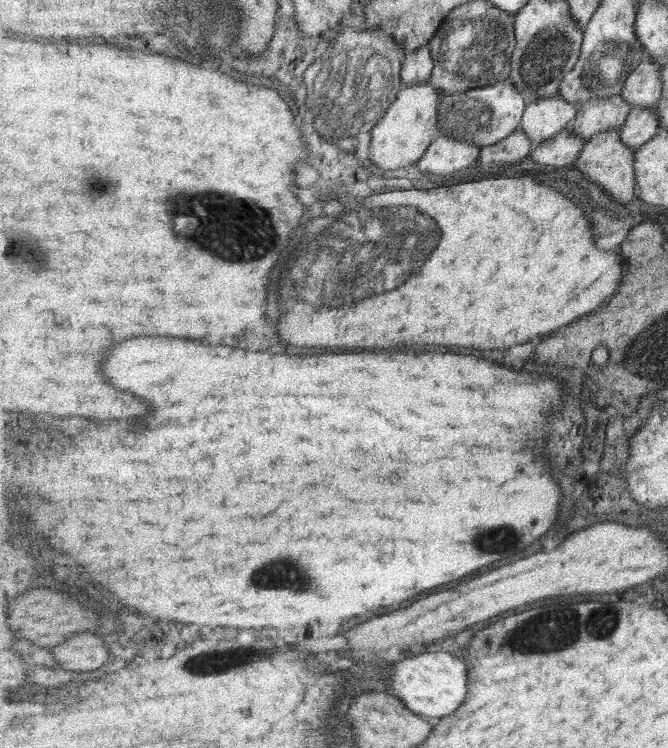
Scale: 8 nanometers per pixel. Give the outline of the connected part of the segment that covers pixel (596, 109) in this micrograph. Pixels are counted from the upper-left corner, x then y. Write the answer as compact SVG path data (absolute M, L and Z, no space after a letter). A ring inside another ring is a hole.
M621 93L612 97L601 97L582 104L579 114L571 124L573 132L589 141L601 132L611 132L621 128L627 121L633 105Z

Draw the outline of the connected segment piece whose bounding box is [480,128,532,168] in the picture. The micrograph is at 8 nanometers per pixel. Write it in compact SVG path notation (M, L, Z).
M520 128L498 144L482 148L480 162L483 165L503 167L503 164L517 164L531 152L531 138Z

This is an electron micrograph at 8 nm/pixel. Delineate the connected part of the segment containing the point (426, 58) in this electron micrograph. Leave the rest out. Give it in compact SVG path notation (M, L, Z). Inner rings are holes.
M425 44L417 51L406 53L403 61L403 84L407 87L430 82L435 68L430 44Z

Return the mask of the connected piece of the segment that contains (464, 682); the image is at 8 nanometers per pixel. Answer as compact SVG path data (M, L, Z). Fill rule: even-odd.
M433 652L433 654L415 655L415 658L409 656L386 667L389 671L384 672L391 680L391 684L386 686L385 692L397 695L415 714L430 718L432 721L458 711L469 696L469 668L463 660L459 660L453 654Z

